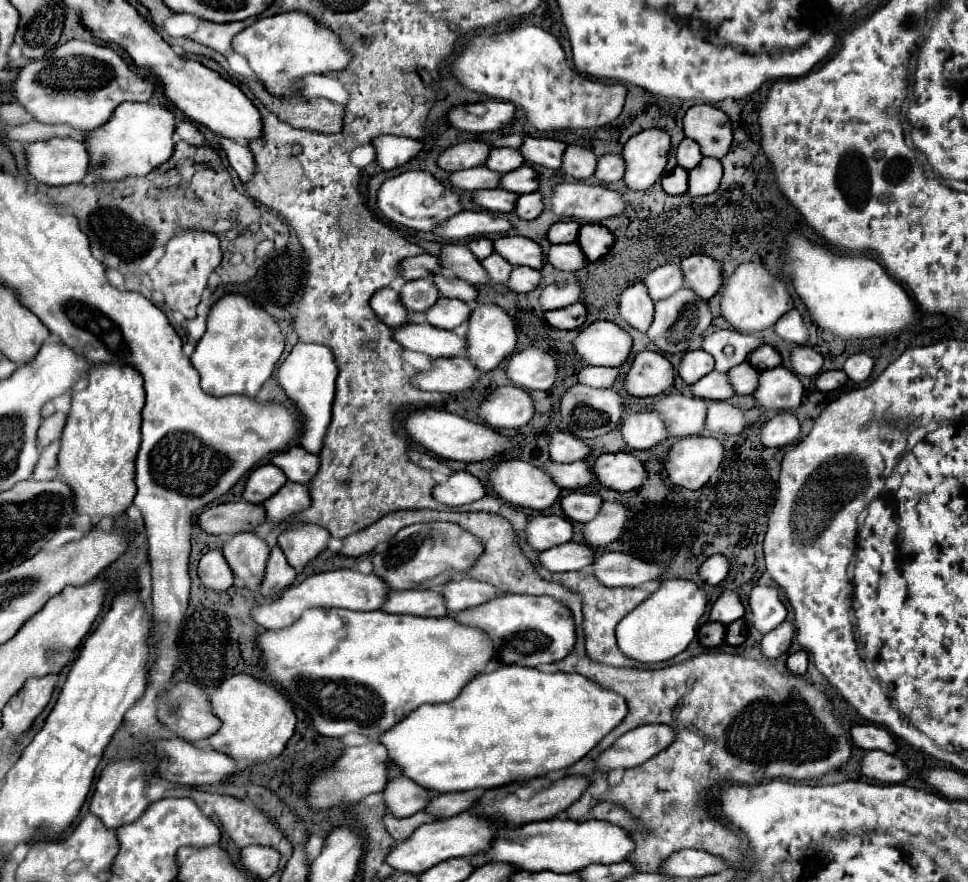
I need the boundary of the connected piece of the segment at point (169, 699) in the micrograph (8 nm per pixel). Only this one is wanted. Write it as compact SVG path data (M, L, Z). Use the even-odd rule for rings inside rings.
M177 682L177 684L173 684L173 688L169 688L165 692L165 698L157 696L155 704L157 704L157 718L161 720L161 724L165 720L165 726L171 732L175 732L177 736L181 736L183 740L187 740L187 742L205 740L213 732L217 732L217 728L221 726L219 718L211 712L211 704L209 704L207 694L199 686L195 686L191 682Z

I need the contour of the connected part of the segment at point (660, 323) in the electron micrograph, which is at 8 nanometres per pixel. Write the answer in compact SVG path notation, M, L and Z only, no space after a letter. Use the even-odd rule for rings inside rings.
M681 288L677 290L673 296L659 300L655 304L655 320L647 330L649 340L661 350L661 352L669 352L669 354L677 354L677 352L687 352L689 348L689 340L701 336L709 326L711 326L711 312L705 300L701 300L695 292L691 292L689 288Z

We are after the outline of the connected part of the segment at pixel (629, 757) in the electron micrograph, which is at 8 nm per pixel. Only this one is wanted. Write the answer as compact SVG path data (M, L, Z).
M667 724L637 726L631 732L623 734L611 748L599 754L597 770L611 772L619 768L635 768L665 750L667 744L675 738L673 732L675 730Z

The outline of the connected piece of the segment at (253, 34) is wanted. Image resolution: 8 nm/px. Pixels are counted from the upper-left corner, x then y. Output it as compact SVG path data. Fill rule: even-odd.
M285 12L269 18L259 18L249 28L235 34L231 48L247 58L255 76L275 96L293 96L301 92L295 82L305 74L343 70L351 60L349 50L339 42L337 34L321 24L315 24L315 20L309 20L309 16L305 16L303 12Z

